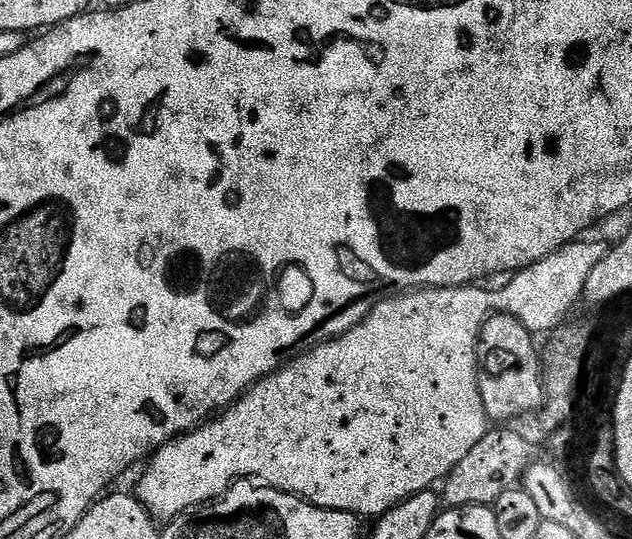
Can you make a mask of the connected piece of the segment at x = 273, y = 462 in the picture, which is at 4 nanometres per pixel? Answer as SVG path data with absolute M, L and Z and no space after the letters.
M586 240L571 241L569 245L564 246L557 253L540 259L526 269L517 270L507 280L511 281L507 285L500 286L495 293L489 293L488 290L482 289L486 287L473 284L457 285L447 289L427 287L387 296L374 306L374 310L359 325L352 327L352 331L340 335L335 341L326 341L311 349L309 353L301 354L289 363L283 364L269 377L263 377L261 381L250 386L229 409L219 412L217 416L199 425L198 428L174 438L173 441L167 441L165 445L158 448L149 458L148 466L150 465L150 470L146 473L146 482L136 490L137 496L142 504L150 510L151 514L166 513L165 515L170 515L175 511L193 511L199 505L205 505L207 501L214 501L230 490L231 485L236 481L257 479L259 482L269 485L272 489L279 489L285 493L294 493L298 497L303 497L305 501L311 501L316 507L356 513L362 519L367 519L366 517L377 519L388 512L390 508L396 507L418 492L423 492L425 489L445 482L450 472L460 463L460 459L464 459L464 455L468 455L468 451L472 451L472 447L476 447L476 443L480 443L480 439L484 439L484 435L488 432L488 418L484 411L484 403L480 399L480 387L478 386L478 336L482 330L482 324L493 313L507 313L516 319L520 319L520 323L524 323L524 327L528 327L530 333L535 335L553 333L559 325L571 316L569 313L573 311L574 304L578 300L580 302L583 300L588 275L592 275L592 267L596 267L596 263L600 263L600 259L604 259L604 255L610 253L611 246L609 244L605 245L602 241Z

